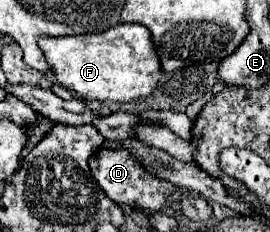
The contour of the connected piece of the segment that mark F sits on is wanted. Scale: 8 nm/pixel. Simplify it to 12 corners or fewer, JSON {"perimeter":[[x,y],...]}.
{"perimeter":[[144,25],[40,37],[58,83],[86,101],[156,91]]}

